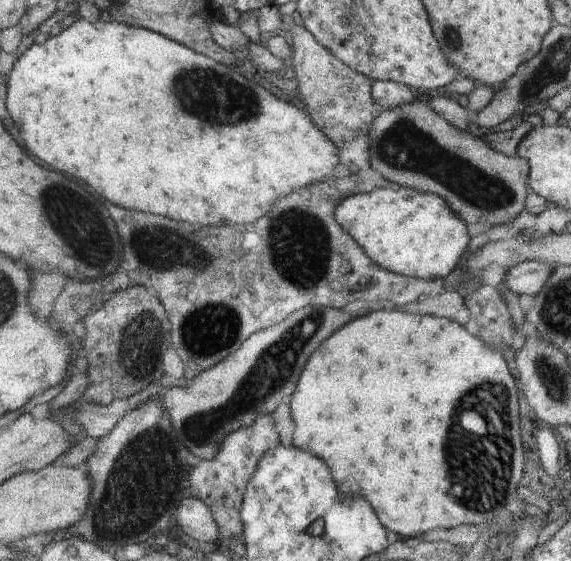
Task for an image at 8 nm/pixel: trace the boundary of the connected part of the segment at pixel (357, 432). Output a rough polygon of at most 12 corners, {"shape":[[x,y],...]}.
{"shape":[[461,324],[330,336],[294,445],[404,537],[522,476],[516,384]]}

